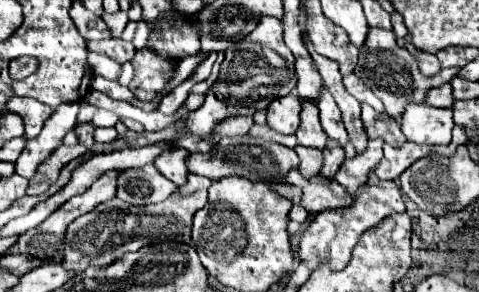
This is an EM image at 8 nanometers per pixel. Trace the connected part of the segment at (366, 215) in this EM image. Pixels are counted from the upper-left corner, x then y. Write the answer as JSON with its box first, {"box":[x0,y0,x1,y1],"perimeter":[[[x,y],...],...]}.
{"box":[299,172,405,270],"perimeter":[[[369,172],[369,180],[363,186],[359,186],[351,206],[337,208],[337,210],[323,210],[315,216],[315,220],[309,224],[309,228],[301,236],[299,256],[301,260],[307,262],[311,270],[315,270],[321,262],[329,262],[333,270],[343,270],[351,258],[351,250],[357,244],[359,236],[367,228],[375,226],[385,216],[395,212],[405,212],[401,188],[395,182],[383,182],[373,172]]]}

